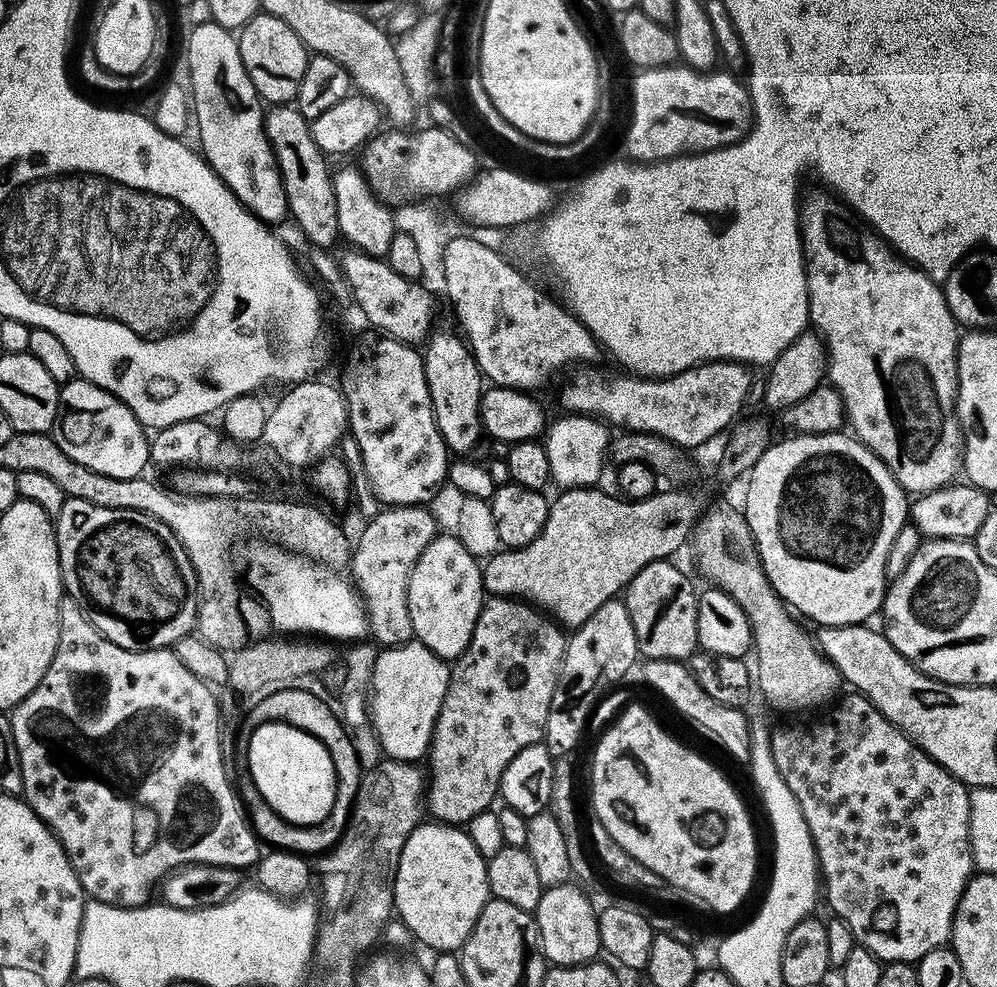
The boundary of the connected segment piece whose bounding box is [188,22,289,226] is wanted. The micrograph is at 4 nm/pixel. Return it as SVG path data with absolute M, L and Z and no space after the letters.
M215 22L193 27L188 36L188 80L190 85L190 108L194 113L194 132L200 135L200 144L198 143L199 151L202 153L208 165L214 170L214 174L218 174L218 178L222 178L222 182L226 182L226 186L241 200L257 218L264 221L269 226L275 226L289 215L288 199L286 198L286 190L284 183L280 177L280 171L276 165L276 155L270 146L270 142L264 133L264 113L265 105L262 103L260 96L256 92L254 82L250 82L250 74L246 74L246 66L242 62L242 54L240 53L239 39L229 29L226 29Z

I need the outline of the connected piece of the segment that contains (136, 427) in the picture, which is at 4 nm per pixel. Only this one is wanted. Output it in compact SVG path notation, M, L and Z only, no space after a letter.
M83 378L60 385L56 426L50 435L63 454L68 454L75 462L89 467L98 474L109 475L110 478L134 478L141 475L145 471L144 467L149 467L150 464L150 436L144 425L138 422L136 415L117 396Z

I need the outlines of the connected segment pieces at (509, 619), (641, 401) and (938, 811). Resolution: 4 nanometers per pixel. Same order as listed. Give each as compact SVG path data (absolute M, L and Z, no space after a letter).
M519 598L485 599L466 650L451 665L446 698L426 757L430 777L426 784L426 808L436 815L433 817L437 821L464 826L478 814L489 811L495 805L492 803L497 803L500 779L506 774L506 766L514 762L514 754L543 741L546 714L550 714L550 702L564 664L565 643L565 629L541 609Z
M709 360L707 364L696 364L673 376L649 380L635 374L612 376L608 380L606 373L596 370L592 366L580 366L571 373L568 385L560 392L560 404L565 413L599 418L616 430L654 433L682 450L693 450L714 434L731 427L741 415L740 407L752 388L753 369L739 360Z
M859 694L851 695L844 701L841 699L833 703L823 713L825 716L821 720L812 720L809 724L784 724L781 728L773 727L771 739L774 763L778 772L782 774L783 781L794 794L802 810L802 818L812 835L812 845L816 847L818 872L822 877L822 892L823 895L824 892L828 895L828 904L832 907L831 915L837 920L846 922L846 926L850 926L854 934L857 945L873 952L877 960L915 965L917 960L930 954L930 950L943 948L951 941L956 907L974 875L968 797L970 789L957 776L951 776L937 760L931 760L911 738L893 726L866 697Z

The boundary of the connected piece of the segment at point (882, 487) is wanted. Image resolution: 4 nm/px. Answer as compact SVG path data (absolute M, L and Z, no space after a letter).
M838 431L777 439L752 467L742 507L764 573L774 590L805 621L813 620L813 625L825 628L864 624L881 611L890 546L910 516L909 497L894 474L855 435L844 435Z

